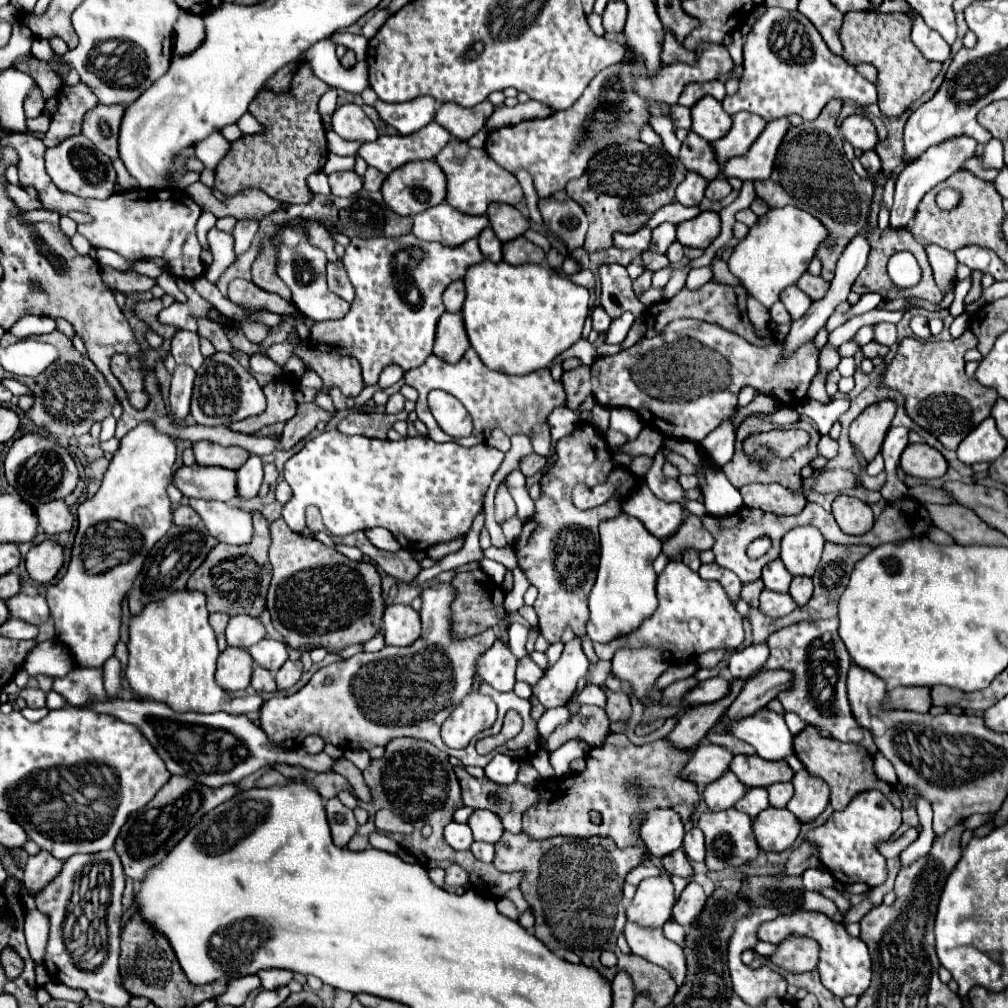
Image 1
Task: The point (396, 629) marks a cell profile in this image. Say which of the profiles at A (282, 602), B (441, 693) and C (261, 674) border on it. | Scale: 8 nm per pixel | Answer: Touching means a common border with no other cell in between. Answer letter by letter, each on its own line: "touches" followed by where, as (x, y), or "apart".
A: touches (382, 618)
B: touches (414, 640)
C: apart

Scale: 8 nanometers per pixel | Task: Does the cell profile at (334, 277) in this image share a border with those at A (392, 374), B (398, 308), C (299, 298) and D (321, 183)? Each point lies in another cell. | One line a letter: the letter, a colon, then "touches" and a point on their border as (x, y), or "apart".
A: apart
B: touches (349, 279)
C: touches (338, 295)
D: apart

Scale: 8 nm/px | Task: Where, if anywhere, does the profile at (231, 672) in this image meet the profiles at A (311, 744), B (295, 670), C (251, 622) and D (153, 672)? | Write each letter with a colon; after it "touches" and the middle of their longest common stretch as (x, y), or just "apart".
A: apart
B: apart
C: touches (238, 646)
D: touches (214, 675)

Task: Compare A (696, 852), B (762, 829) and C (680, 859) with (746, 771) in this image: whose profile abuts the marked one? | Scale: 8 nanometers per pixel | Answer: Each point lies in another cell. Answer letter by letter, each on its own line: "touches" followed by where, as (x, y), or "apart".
A: apart
B: apart
C: apart

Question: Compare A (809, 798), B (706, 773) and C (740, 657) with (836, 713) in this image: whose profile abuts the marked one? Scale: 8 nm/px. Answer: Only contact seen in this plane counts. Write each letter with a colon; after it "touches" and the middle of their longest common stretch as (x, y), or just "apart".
A: apart
B: apart
C: touches (768, 656)

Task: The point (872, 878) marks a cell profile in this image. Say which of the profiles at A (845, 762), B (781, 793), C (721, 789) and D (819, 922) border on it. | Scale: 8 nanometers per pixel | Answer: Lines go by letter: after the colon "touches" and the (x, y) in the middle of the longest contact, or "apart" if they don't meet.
A: touches (870, 790)
B: apart
C: apart
D: apart

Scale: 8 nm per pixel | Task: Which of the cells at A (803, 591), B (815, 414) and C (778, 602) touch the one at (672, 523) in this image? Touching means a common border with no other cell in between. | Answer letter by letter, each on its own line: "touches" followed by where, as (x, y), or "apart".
A: apart
B: apart
C: apart

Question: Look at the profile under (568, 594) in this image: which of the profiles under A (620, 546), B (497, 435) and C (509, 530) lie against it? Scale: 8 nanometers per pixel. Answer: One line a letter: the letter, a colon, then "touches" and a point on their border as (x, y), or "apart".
A: touches (597, 569)
B: apart
C: touches (519, 535)

